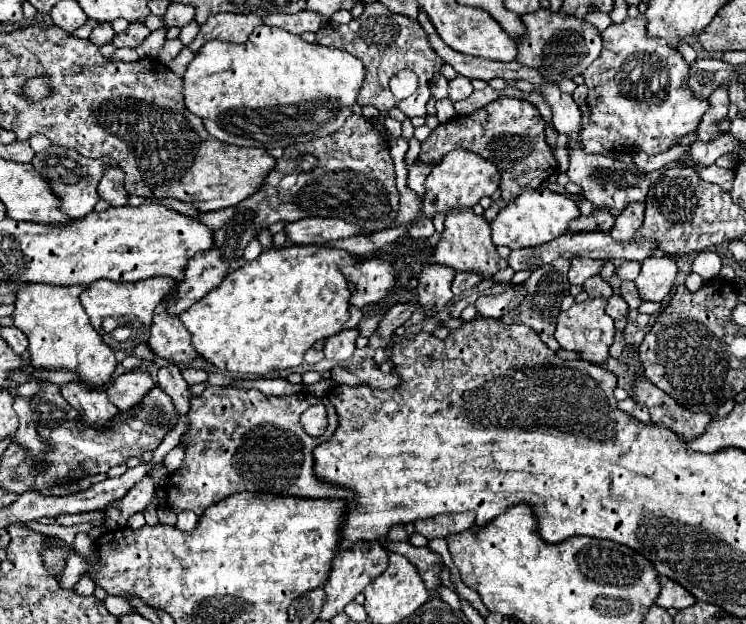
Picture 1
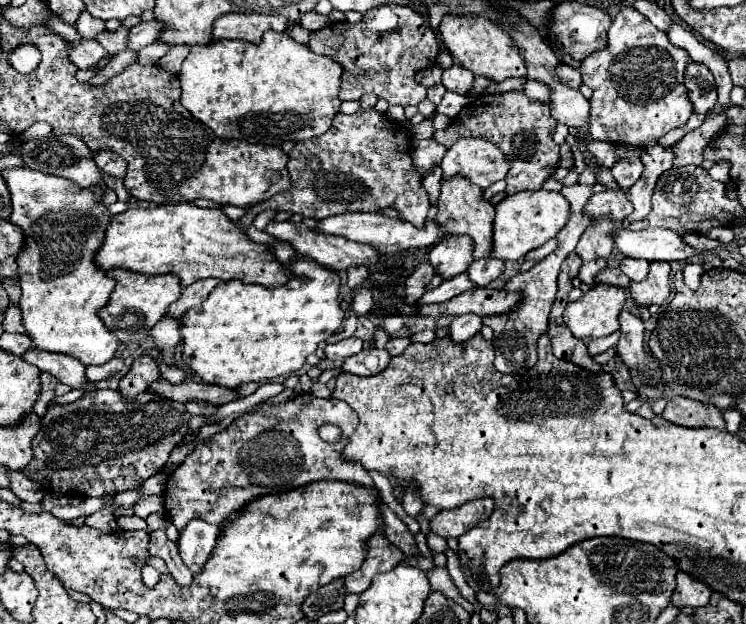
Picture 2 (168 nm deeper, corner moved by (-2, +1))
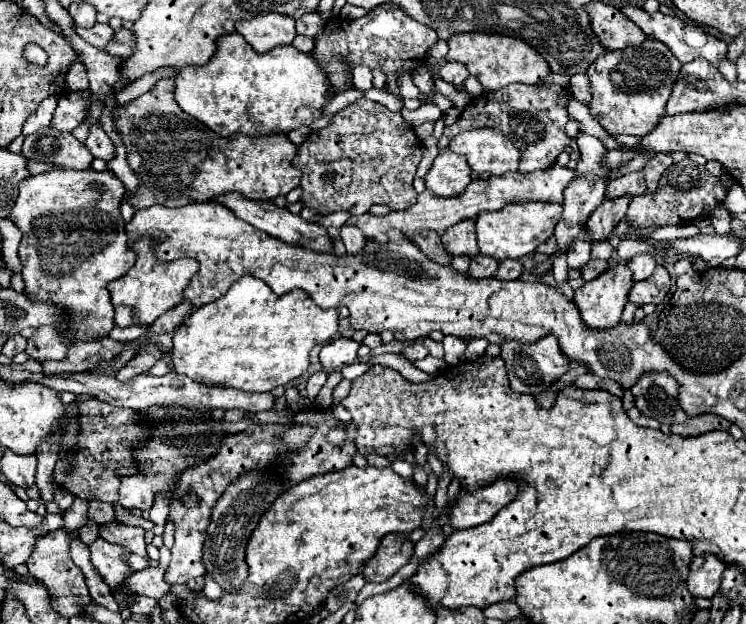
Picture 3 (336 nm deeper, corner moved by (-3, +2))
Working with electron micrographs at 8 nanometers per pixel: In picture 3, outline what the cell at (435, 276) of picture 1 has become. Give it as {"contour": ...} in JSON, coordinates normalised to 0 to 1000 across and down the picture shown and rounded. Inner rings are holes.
{"contour":[[[623,351],[613,361],[605,361],[602,367],[594,370],[591,377],[597,399],[605,409],[631,409],[637,412],[642,405],[639,386],[637,386],[637,354]]]}

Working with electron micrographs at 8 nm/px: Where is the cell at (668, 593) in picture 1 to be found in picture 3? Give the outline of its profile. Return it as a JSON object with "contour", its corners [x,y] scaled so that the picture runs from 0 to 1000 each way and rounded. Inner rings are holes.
{"contour":[[[942,886],[937,893],[929,893],[926,918],[924,918],[924,947],[932,957],[956,957],[964,947],[969,915],[975,912],[975,902],[958,893],[956,886]]]}

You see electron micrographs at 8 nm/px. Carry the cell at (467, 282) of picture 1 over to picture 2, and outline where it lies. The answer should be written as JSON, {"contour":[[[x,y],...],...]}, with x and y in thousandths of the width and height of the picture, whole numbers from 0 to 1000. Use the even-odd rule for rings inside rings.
{"contour":[[[643,413],[627,426],[627,442],[638,458],[651,458],[676,436],[676,420],[665,413]]]}

